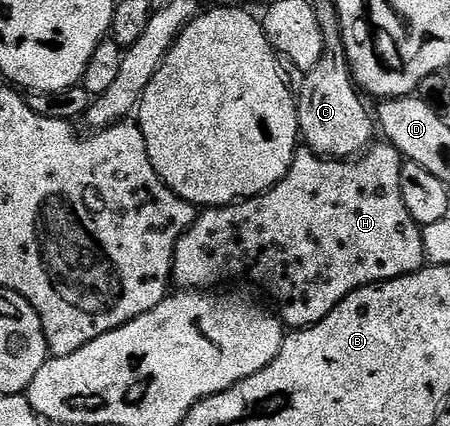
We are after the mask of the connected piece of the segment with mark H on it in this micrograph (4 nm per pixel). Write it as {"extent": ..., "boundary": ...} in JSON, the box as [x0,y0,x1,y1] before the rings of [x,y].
{"extent":[172,141,426,329],"boundary":[[[387,141],[373,142],[367,150],[351,159],[329,159],[311,149],[297,150],[286,177],[282,177],[282,181],[278,181],[278,185],[274,185],[266,193],[255,195],[252,199],[241,199],[240,202],[230,203],[226,207],[210,207],[197,214],[195,221],[185,229],[184,236],[176,242],[172,283],[180,289],[216,289],[223,279],[236,279],[239,275],[245,275],[250,282],[261,283],[268,290],[269,297],[276,302],[275,310],[285,328],[299,329],[312,327],[325,319],[346,296],[354,293],[359,287],[369,287],[372,283],[386,283],[389,279],[397,279],[420,270],[426,263],[424,233],[420,224],[412,220],[410,213],[406,213],[406,201],[402,201],[401,162],[401,154]]]}

